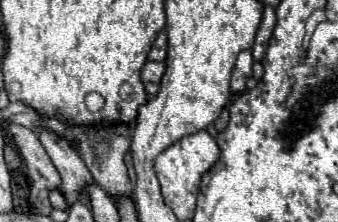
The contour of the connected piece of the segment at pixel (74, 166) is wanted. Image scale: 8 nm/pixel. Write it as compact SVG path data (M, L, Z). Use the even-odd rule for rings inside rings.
M44 129L40 133L40 141L42 141L46 153L50 155L54 167L58 169L58 173L62 177L60 191L62 191L66 203L68 205L76 203L80 199L80 195L86 191L86 187L94 183L92 173L88 171L86 163L70 147L70 143L66 139L60 139L56 133Z

